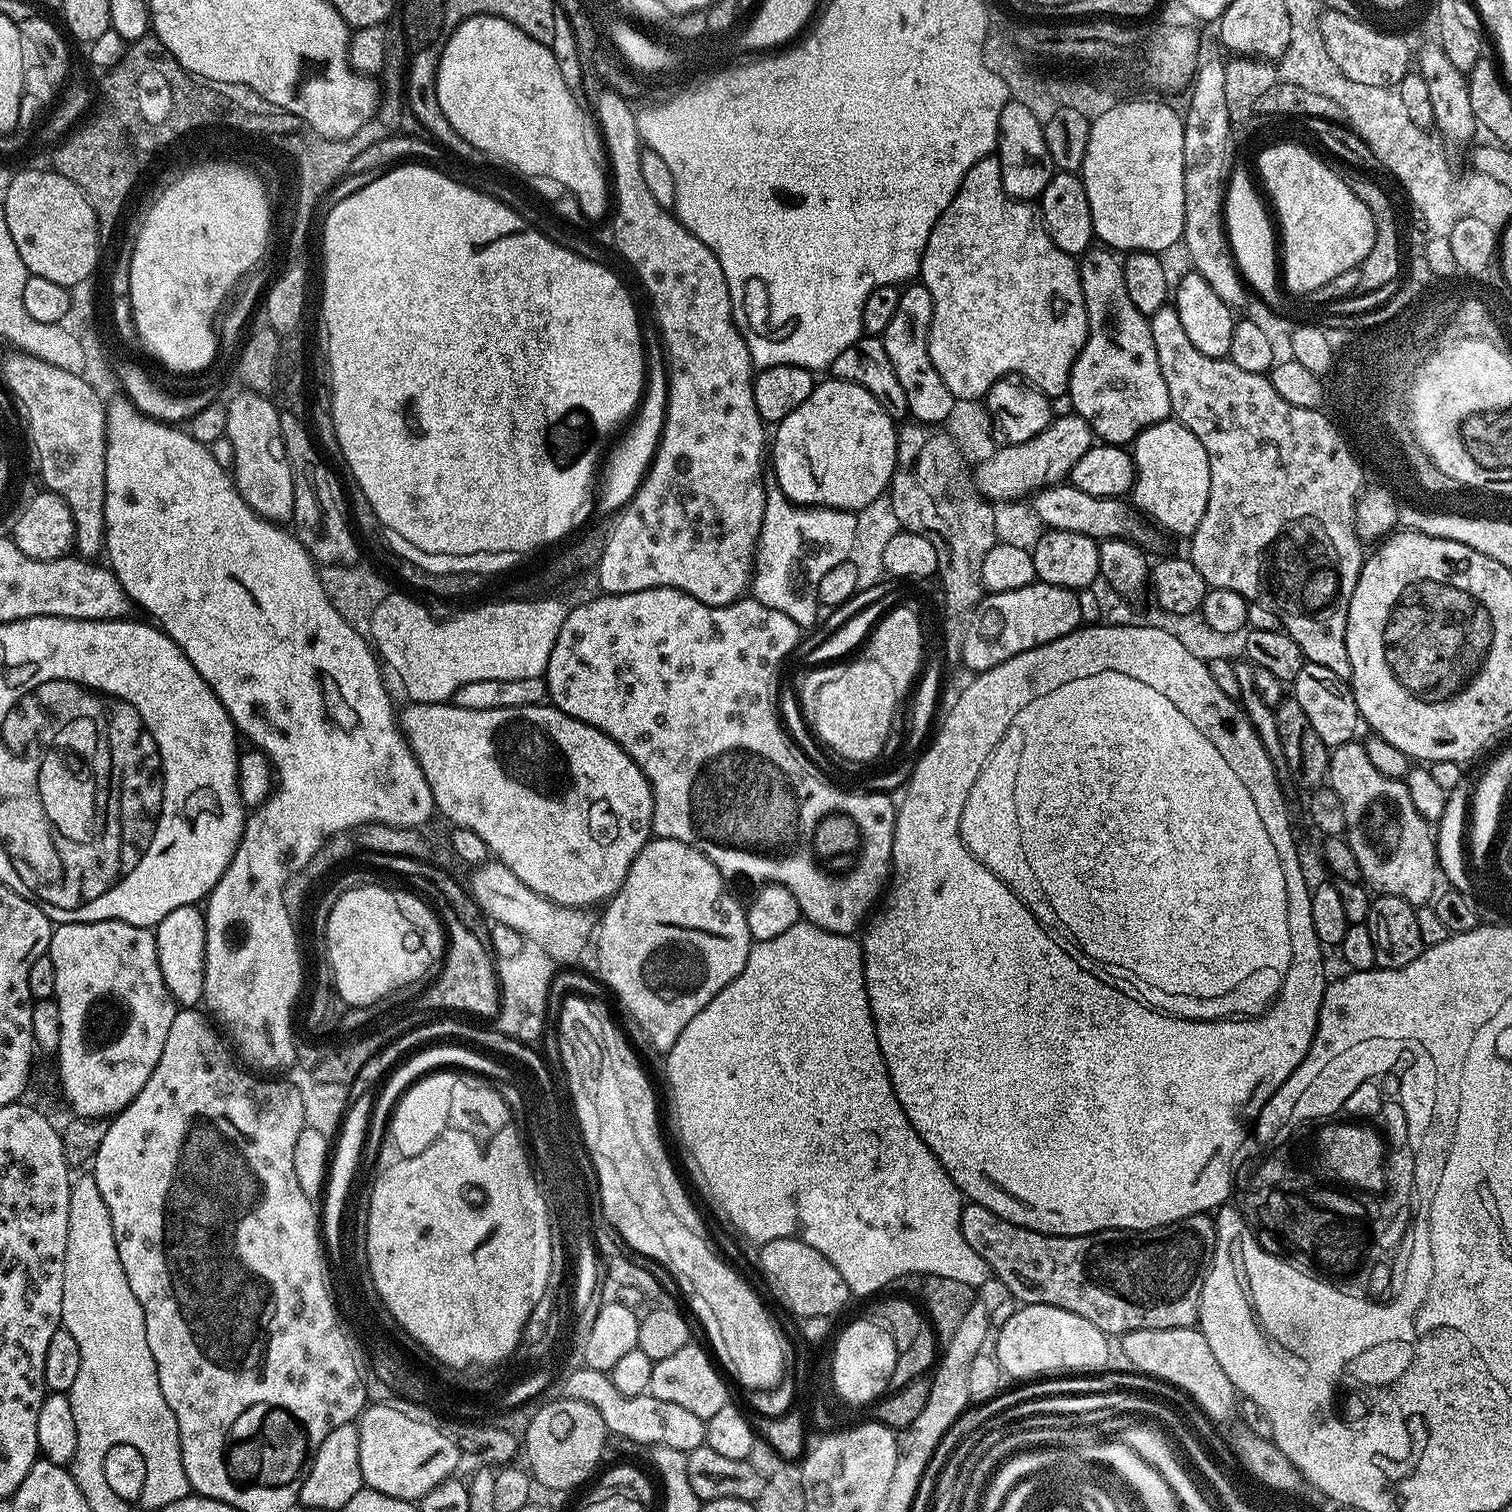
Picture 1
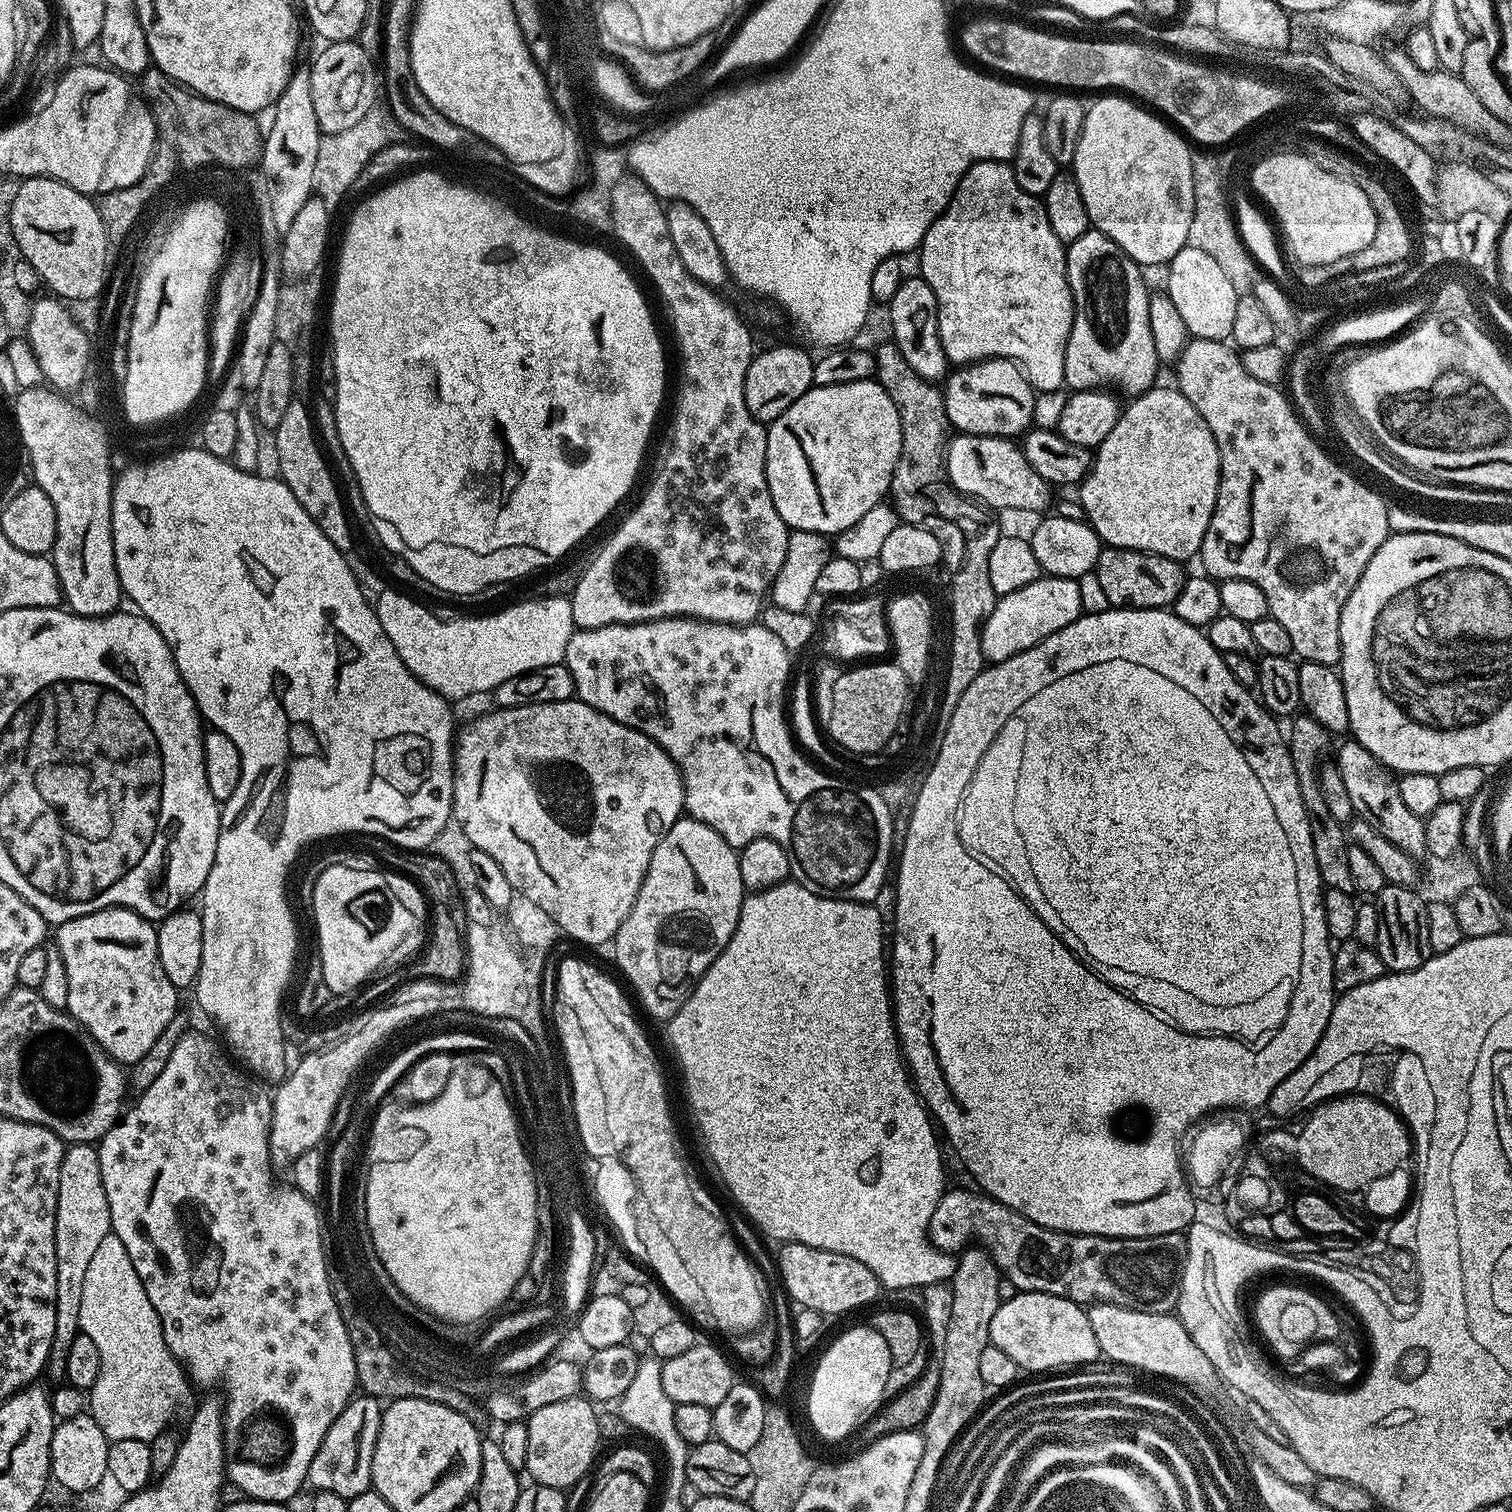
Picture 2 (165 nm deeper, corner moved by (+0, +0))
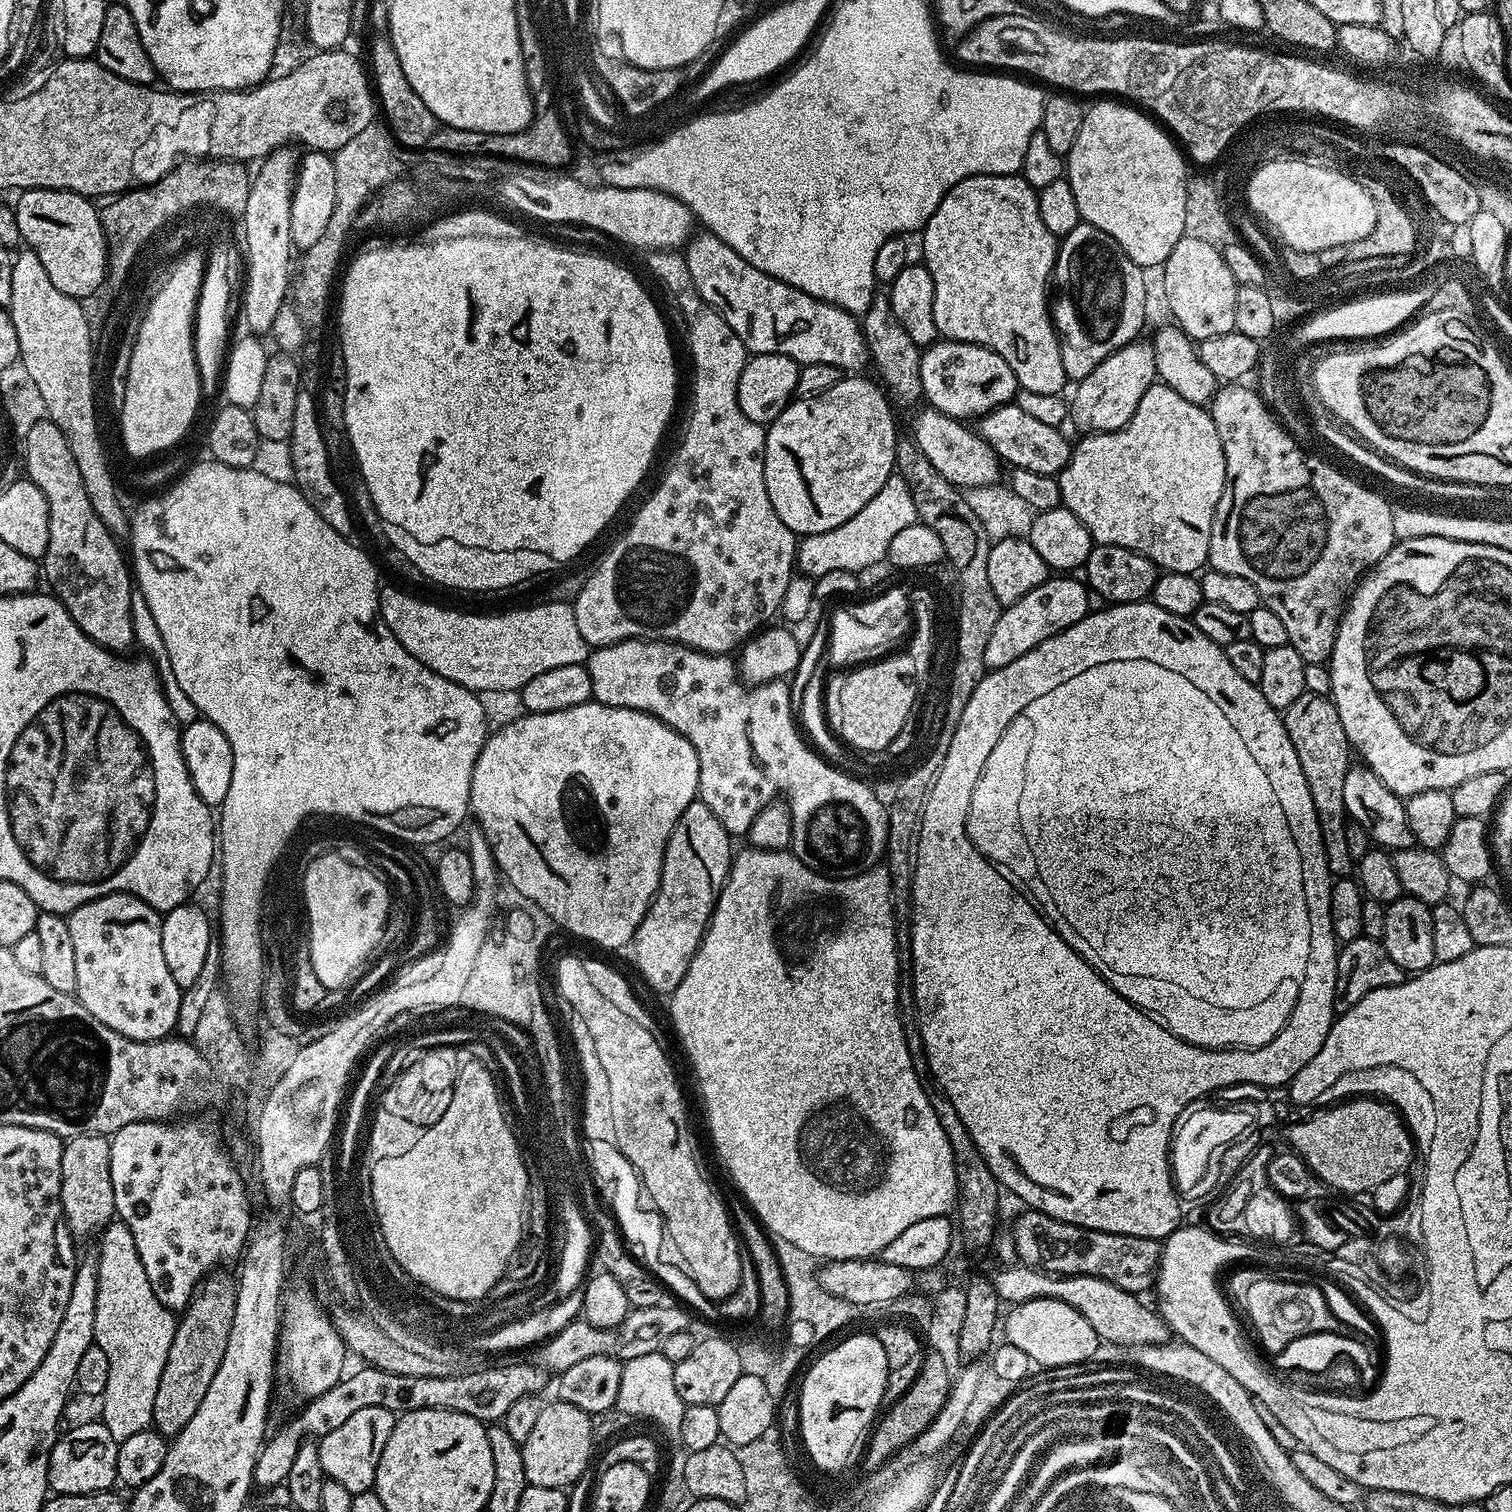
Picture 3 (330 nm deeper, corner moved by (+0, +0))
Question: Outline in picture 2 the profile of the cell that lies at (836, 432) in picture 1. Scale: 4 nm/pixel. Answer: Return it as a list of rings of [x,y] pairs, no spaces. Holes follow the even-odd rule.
[[[875,379],[813,386],[767,429],[766,482],[789,529],[835,537],[889,495],[904,435],[890,394]]]

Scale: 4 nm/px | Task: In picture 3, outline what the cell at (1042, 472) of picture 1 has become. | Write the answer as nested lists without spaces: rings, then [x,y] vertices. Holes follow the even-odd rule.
[[[1137,338],[1131,344],[1122,346],[1110,353],[1086,378],[1075,385],[1076,393],[1070,396],[1070,420],[1076,423],[1081,433],[1116,432],[1138,410],[1138,402],[1142,402],[1142,394],[1157,383],[1154,350],[1147,339]]]

